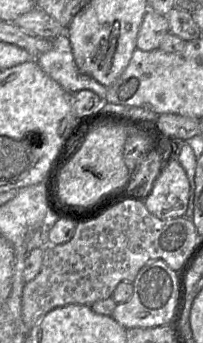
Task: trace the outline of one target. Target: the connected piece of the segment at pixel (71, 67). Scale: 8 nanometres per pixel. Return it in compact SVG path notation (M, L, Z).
M67 34L53 39L53 48L36 56L40 67L68 93L91 90L101 99L106 98L107 88L77 67Z

